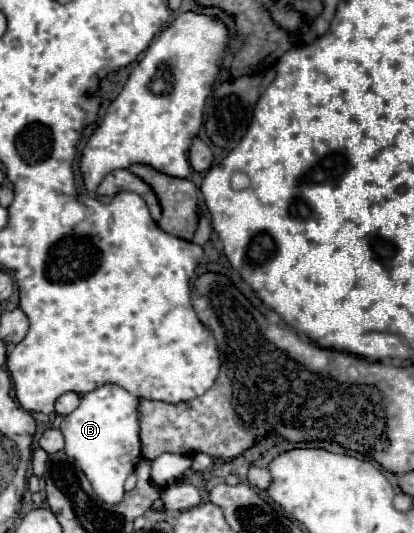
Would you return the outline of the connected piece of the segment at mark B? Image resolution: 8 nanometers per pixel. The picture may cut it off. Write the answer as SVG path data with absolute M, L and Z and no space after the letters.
M106 383L82 395L80 405L60 423L60 431L66 441L64 453L76 459L76 463L92 483L94 493L110 505L122 501L124 481L142 459L138 403L138 397L130 395L120 385Z

